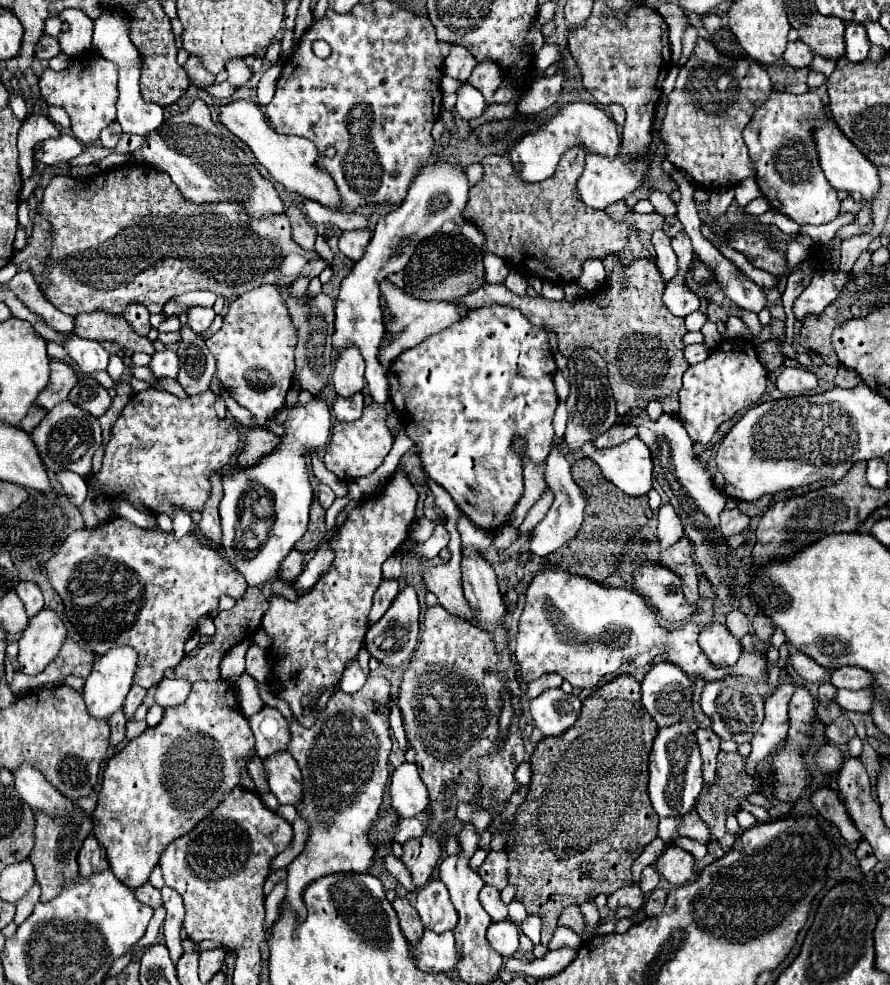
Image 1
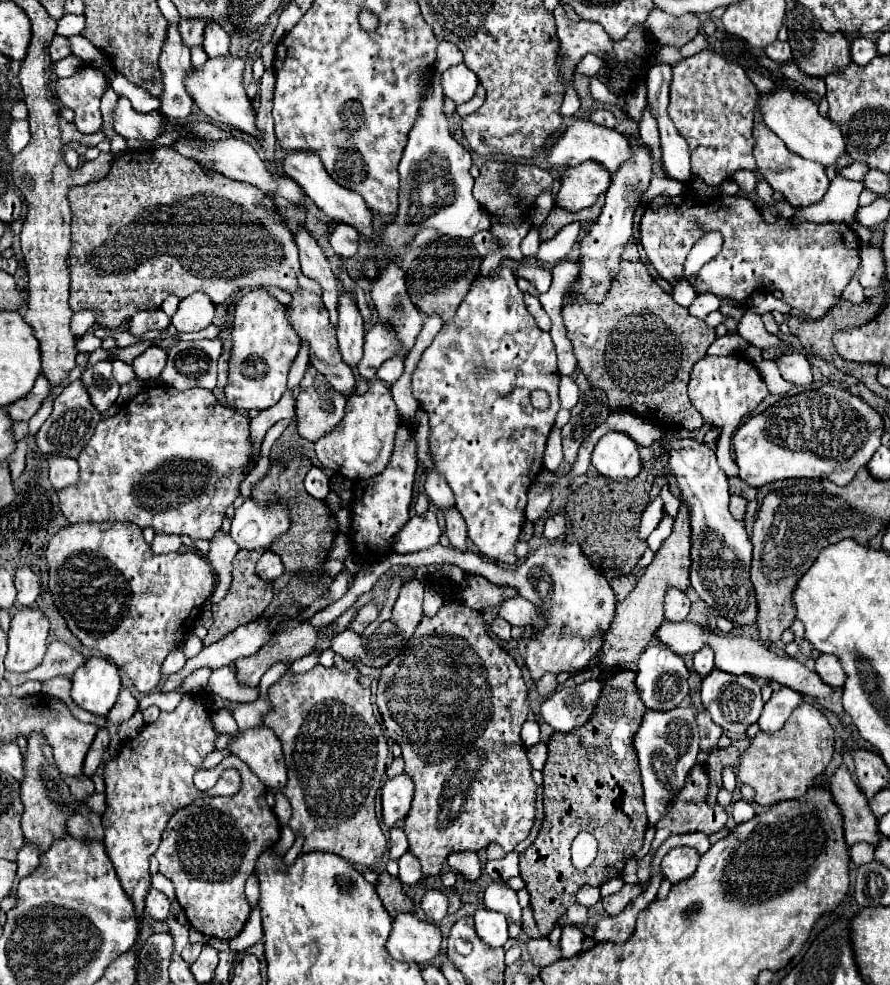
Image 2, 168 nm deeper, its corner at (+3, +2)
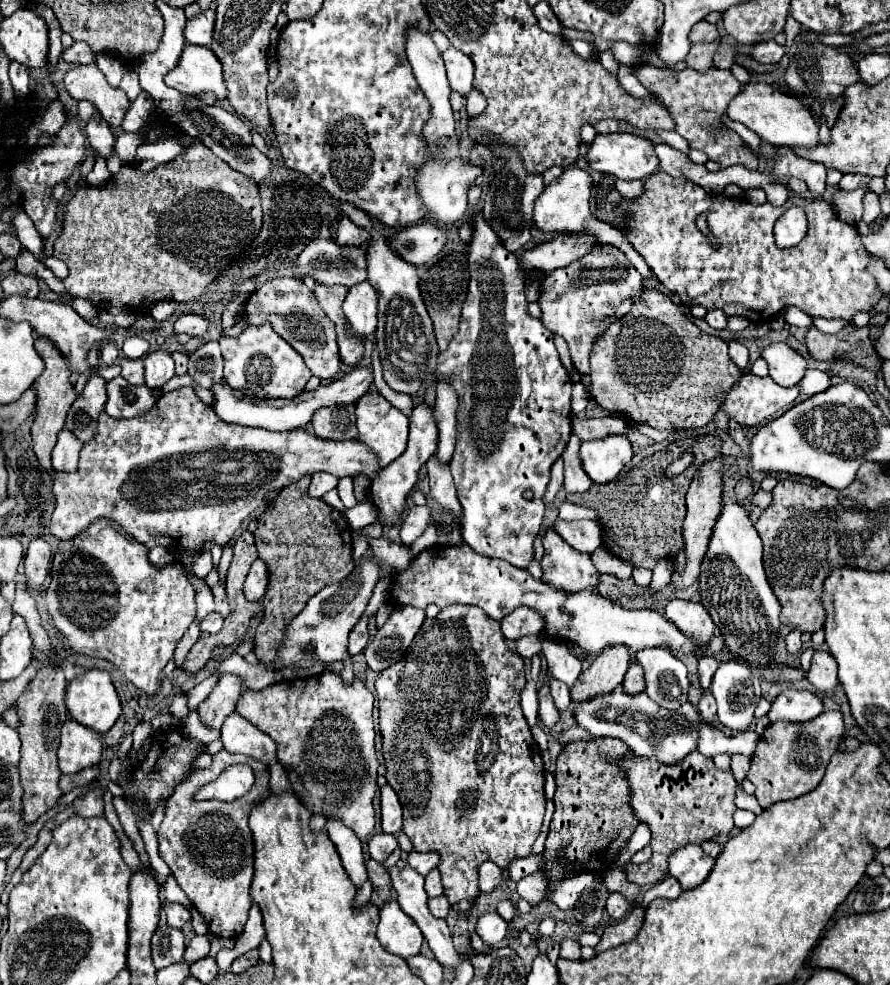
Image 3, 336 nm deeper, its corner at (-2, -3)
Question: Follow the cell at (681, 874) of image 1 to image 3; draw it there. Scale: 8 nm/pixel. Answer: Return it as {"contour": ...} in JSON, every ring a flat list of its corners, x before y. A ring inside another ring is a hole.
{"contour":[[687,845,675,851,675,855,671,857,669,873,681,883,683,889,695,889,707,879,713,865,715,859,707,855,699,845]]}

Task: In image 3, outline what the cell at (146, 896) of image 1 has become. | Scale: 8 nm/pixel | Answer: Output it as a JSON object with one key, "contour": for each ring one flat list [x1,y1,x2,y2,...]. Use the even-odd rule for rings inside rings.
{"contour":[[165,903,163,909,165,909,165,913,167,913,167,923,169,923,171,927,181,929,181,927,191,919,189,909,185,909,185,907,179,905,179,903]]}

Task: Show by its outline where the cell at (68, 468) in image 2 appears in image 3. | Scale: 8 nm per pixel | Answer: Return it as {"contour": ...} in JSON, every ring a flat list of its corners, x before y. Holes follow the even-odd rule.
{"contour":[[61,429,57,435,57,445,53,449,55,471,75,471,81,449,83,449,83,443,75,435,71,435,71,431]]}

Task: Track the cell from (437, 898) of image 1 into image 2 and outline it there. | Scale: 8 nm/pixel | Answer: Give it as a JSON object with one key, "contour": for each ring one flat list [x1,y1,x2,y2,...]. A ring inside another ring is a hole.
{"contour":[[426,888,424,896,422,896,422,902,420,902,420,908,424,910,424,914,430,920,440,922,448,914,448,898,446,898,444,890,440,890,440,888]]}

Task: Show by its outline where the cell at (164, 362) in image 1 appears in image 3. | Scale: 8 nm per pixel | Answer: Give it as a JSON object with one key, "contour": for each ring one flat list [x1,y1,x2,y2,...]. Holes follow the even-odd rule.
{"contour":[[157,349,157,351,149,353,143,359,143,363,145,363,145,383,153,389,161,389,175,375,173,359,163,349]]}

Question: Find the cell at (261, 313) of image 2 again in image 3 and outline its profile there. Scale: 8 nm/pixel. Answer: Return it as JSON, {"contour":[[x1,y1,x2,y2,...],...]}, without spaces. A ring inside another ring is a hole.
{"contour":[[251,325,239,337,221,337,219,343,225,361,225,381,235,389,247,391,247,395,255,395,259,399,291,399,303,393,311,379,311,371,303,357,267,325]]}

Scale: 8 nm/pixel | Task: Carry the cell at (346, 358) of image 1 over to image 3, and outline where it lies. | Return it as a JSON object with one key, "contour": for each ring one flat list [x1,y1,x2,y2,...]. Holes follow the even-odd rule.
{"contour":[[363,281,349,289,345,303,343,303,345,317,351,329,359,337,367,337,377,327,377,293,375,289]]}

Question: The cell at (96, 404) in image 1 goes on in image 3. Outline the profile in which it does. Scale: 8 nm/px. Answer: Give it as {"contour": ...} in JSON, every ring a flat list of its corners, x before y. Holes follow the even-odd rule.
{"contour":[[115,377,107,381,107,397,105,411,111,417,133,419,153,409,161,397,161,391,147,385,131,385,123,377]]}

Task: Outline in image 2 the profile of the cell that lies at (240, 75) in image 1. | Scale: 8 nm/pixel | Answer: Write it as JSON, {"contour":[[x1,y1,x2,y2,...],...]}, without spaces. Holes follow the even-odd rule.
{"contour":[[222,26,204,28,204,52,210,58,228,58,230,56,230,36]]}

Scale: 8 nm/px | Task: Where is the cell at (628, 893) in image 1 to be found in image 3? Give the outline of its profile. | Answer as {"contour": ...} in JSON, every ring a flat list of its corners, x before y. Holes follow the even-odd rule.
{"contour":[[611,893,611,897,607,899,607,907,605,907,605,909,607,909,607,913,609,913,611,919,619,921,619,919,623,919,623,917,627,915,627,911,629,911,631,907,633,907,633,905,627,903,621,893]]}

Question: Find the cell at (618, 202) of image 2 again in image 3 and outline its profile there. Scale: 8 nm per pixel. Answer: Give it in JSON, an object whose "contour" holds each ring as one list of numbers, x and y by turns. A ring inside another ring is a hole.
{"contour":[[599,245,571,265,547,273,539,287,537,303,541,307,543,325,567,341,575,369,581,375,589,375,589,353,593,343,613,321,619,321,631,311,635,299,643,295,643,289,643,277,627,261,625,253,613,245]]}

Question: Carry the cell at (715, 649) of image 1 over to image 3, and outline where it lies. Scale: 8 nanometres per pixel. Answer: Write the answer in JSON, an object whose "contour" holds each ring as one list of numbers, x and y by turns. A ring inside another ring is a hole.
{"contour":[[707,655,699,657,699,685,703,689,707,689,711,685,717,667,719,667,719,661,715,657,707,657]]}

